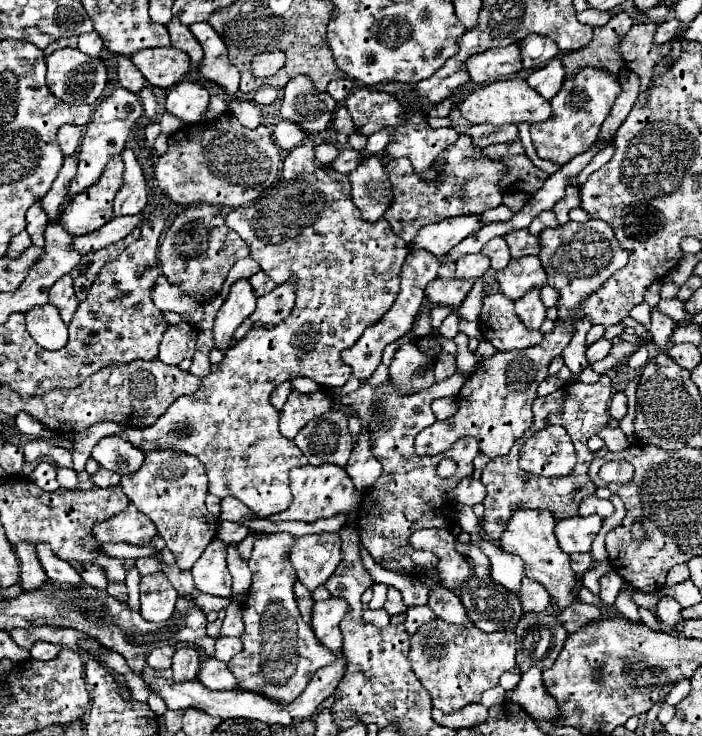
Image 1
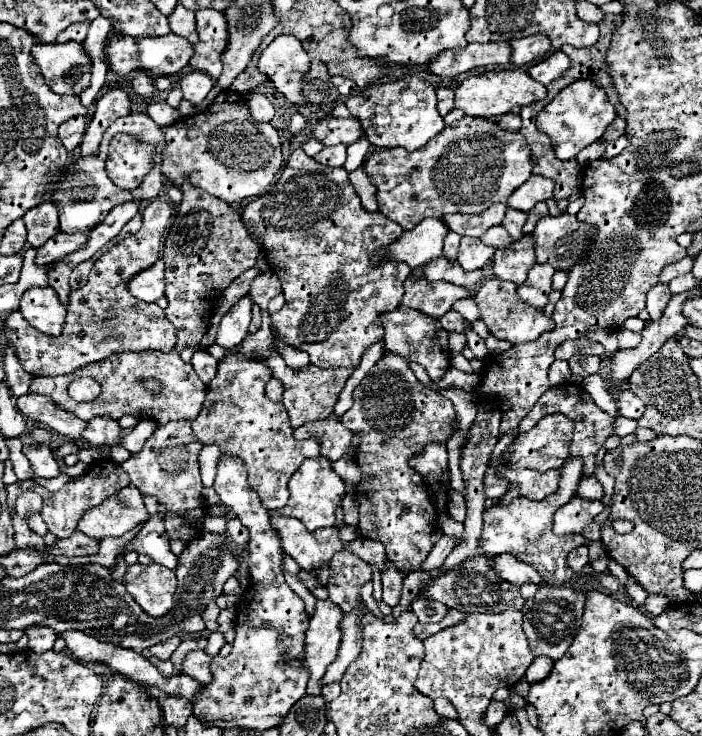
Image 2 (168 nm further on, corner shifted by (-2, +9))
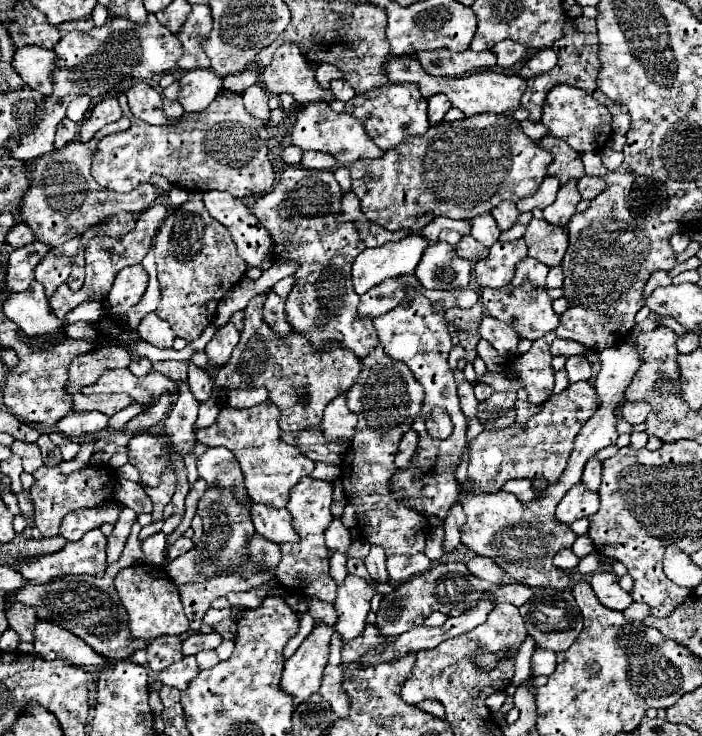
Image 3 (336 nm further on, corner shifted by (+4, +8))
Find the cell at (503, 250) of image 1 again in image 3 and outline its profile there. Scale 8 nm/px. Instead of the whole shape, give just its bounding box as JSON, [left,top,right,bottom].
[469,214,499,246]

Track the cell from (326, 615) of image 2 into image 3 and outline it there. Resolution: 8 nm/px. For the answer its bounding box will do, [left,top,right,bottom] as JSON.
[281,626,331,708]

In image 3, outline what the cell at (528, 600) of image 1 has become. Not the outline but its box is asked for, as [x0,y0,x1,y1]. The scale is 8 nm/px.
[467,556,507,584]

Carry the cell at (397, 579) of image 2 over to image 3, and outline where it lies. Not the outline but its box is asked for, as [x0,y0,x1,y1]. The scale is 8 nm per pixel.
[365,546,389,582]

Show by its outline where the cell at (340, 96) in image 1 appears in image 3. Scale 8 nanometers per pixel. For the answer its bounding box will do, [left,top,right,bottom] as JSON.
[331,80,355,100]

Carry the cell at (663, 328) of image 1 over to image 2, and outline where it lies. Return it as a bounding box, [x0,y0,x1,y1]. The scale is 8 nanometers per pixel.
[647,283,671,321]

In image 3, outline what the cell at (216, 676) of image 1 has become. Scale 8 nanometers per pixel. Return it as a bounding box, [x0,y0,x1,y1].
[157,656,199,690]

